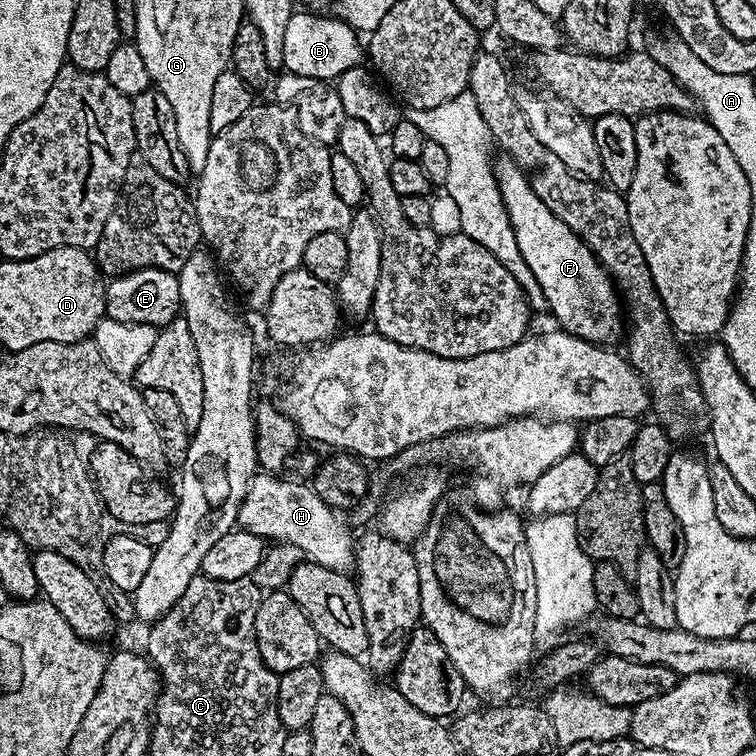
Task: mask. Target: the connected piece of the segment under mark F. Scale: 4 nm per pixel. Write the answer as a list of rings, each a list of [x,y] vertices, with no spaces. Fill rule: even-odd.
[[[500,154],[495,157],[494,167],[498,190],[502,194],[502,202],[506,206],[506,214],[510,218],[510,226],[514,230],[514,239],[518,241],[518,254],[522,254],[522,262],[530,266],[530,274],[534,274],[538,286],[542,286],[542,294],[546,294],[548,312],[557,320],[559,331],[568,332],[571,336],[582,338],[591,344],[611,345],[611,340],[621,339],[626,328],[626,320],[622,315],[622,300],[618,289],[609,276],[608,271],[598,262],[598,258],[586,244],[560,218],[550,214],[550,210],[536,194],[530,190],[530,184],[524,172],[508,156]]]

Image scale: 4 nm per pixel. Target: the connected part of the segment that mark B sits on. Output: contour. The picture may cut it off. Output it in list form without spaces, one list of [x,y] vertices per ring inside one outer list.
[[[312,10],[293,11],[290,22],[286,22],[286,34],[282,37],[284,72],[332,82],[346,70],[357,67],[361,63],[362,40],[356,29],[345,20],[339,18],[331,20],[324,15],[328,14],[317,14]]]

